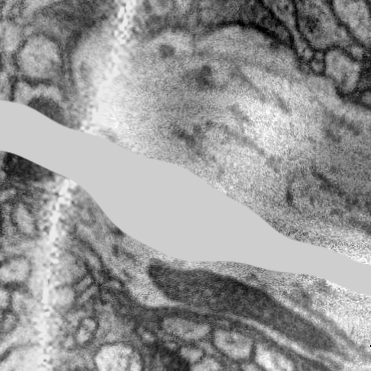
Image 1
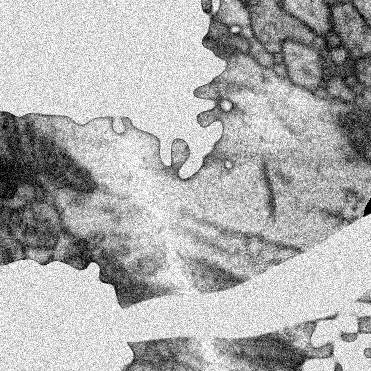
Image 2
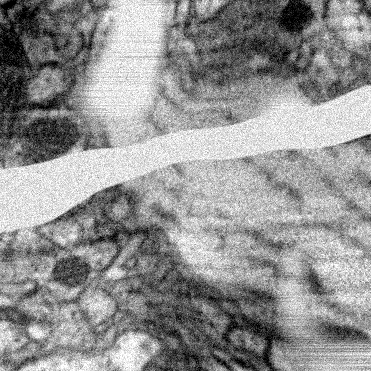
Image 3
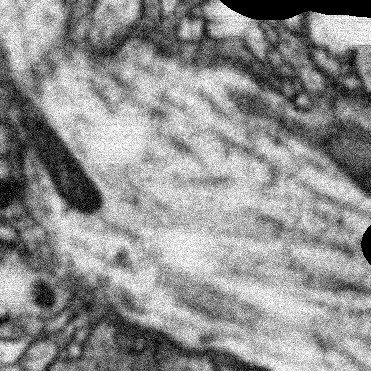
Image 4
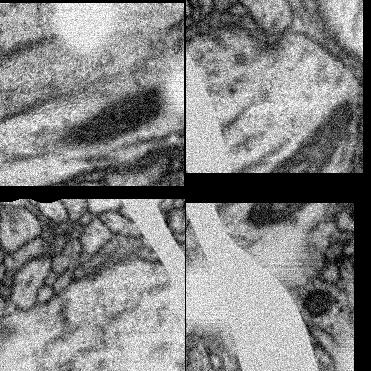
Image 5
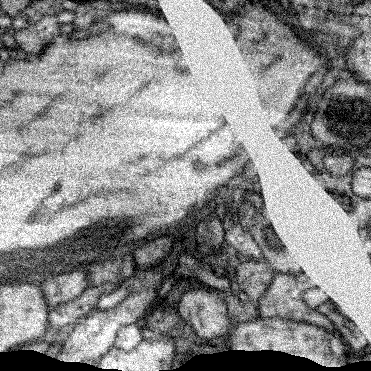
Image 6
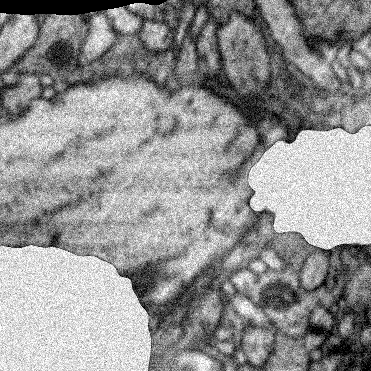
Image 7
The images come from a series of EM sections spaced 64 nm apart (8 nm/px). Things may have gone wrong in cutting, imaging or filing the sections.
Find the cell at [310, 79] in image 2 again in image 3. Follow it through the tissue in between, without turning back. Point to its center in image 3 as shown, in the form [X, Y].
[323, 76]

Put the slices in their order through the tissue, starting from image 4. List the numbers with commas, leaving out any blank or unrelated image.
4, 5, 2, 1, 7, 6, 3

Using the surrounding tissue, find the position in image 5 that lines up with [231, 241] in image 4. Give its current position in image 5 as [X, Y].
[98, 59]

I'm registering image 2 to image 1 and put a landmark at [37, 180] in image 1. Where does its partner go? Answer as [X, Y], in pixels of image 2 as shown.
[16, 199]

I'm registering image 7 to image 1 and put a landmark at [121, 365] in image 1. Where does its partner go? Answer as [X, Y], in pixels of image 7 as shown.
[191, 370]

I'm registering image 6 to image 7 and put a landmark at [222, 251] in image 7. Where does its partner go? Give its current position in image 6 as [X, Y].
[235, 187]

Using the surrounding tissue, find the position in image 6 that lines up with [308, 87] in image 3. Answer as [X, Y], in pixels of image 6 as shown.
[60, 56]

